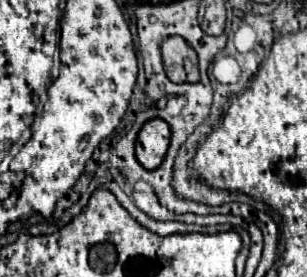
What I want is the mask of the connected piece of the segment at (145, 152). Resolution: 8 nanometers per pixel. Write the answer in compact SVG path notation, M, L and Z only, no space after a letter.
M162 118L148 120L136 138L136 160L146 168L154 170L160 166L170 144L170 128Z

